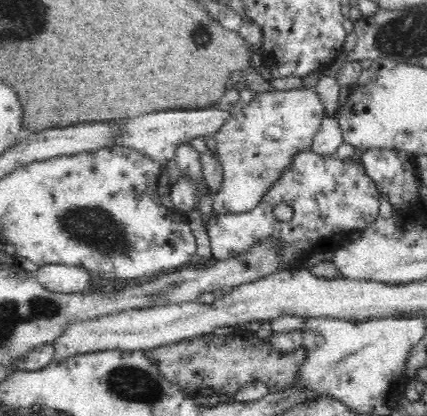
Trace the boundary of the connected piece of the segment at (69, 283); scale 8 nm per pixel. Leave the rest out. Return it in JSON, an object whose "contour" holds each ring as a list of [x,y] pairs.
{"contour":[[[45,264],[38,268],[36,279],[51,292],[71,294],[87,290],[89,271],[64,264]]]}

